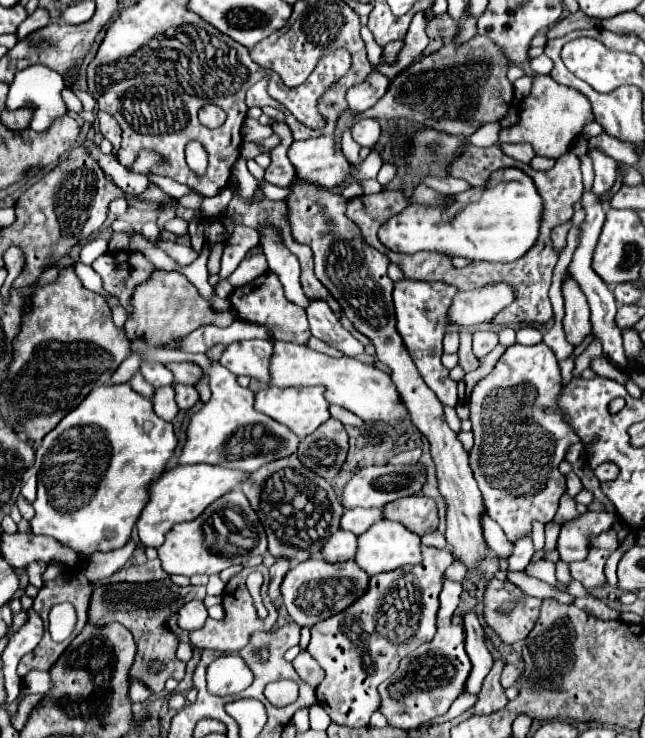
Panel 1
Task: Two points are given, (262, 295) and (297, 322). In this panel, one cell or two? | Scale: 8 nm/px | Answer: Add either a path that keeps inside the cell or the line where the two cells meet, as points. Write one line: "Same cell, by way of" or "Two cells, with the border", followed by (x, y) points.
Same cell, by way of (276, 314)

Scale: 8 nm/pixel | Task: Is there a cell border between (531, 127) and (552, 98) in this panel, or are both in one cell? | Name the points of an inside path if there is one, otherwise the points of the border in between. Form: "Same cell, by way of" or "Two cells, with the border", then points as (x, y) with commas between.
Same cell, by way of (543, 113)

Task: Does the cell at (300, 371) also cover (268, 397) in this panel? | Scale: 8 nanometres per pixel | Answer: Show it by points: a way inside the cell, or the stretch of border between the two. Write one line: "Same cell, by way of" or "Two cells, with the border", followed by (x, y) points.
Two cells, with the border (271, 385), (283, 388), (293, 386), (322, 386), (324, 388), (324, 397), (327, 399), (327, 402), (330, 402), (330, 405)

